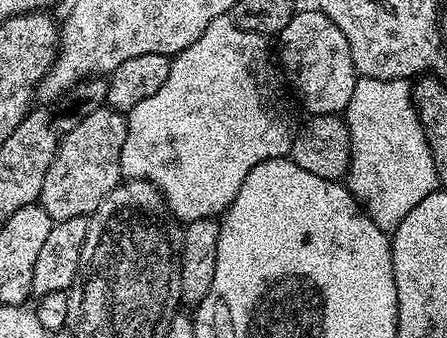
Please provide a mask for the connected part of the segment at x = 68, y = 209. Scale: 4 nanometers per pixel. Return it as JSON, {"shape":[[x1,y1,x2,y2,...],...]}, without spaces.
{"shape":[[101,106,94,110,94,114,86,114,86,118,82,118,82,122,78,122,78,126,66,134,54,154,54,162,50,162,50,170,46,170,46,182,42,182,38,201,53,222,91,216,106,194,110,194,121,183,122,142,126,142,127,133,125,113]]}

